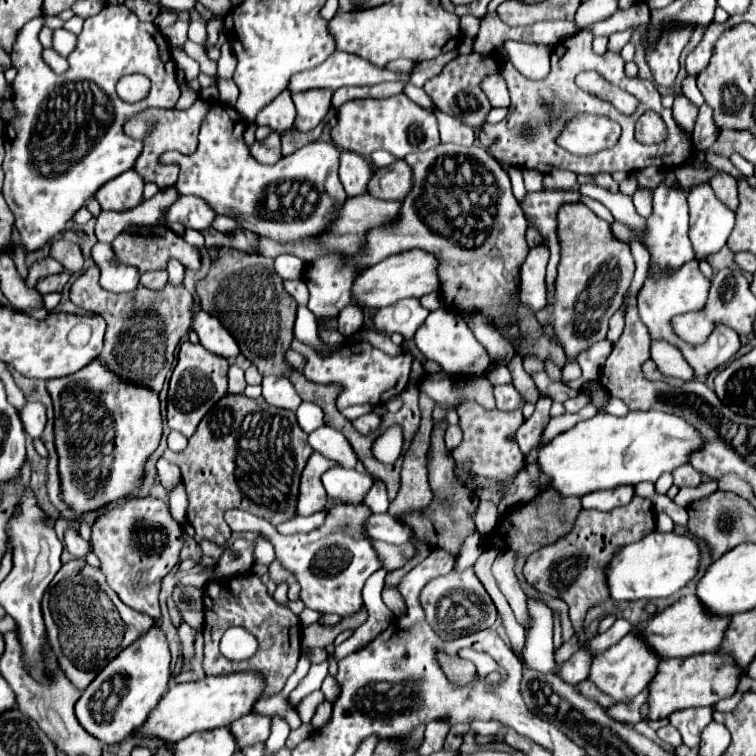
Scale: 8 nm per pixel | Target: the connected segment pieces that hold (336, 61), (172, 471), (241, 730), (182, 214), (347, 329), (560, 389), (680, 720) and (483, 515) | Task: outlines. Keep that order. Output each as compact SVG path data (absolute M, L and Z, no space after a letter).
M334 51L322 65L296 73L290 79L290 91L308 91L318 87L350 87L350 85L378 85L386 81L402 81L406 83L410 73L394 73L388 69L380 69L362 57L354 57L354 53Z
M160 458L156 464L158 476L168 495L180 479L180 469L176 465L165 465L164 459Z
M248 713L246 717L240 717L238 721L234 721L230 725L230 729L238 737L240 747L246 747L246 745L254 745L258 741L266 741L270 735L270 725L272 725L272 717Z
M178 197L166 213L166 223L182 223L188 229L204 231L214 221L216 213L198 197Z
M346 307L340 315L338 315L338 331L344 337L352 337L354 333L358 333L358 329L364 323L364 315L360 307Z
M536 373L536 375L532 377L532 381L536 383L536 387L538 387L538 391L540 391L542 397L548 395L548 397L552 397L554 401L560 401L560 403L564 403L566 399L572 399L572 397L578 395L578 389L572 389L572 387L568 387L568 385L564 385L564 383L550 381L546 373Z
M694 707L694 709L674 711L668 719L670 719L670 725L674 725L680 731L684 745L698 747L700 733L712 721L712 707Z
M490 501L480 503L478 511L474 513L474 521L480 533L492 533L496 529L496 505Z

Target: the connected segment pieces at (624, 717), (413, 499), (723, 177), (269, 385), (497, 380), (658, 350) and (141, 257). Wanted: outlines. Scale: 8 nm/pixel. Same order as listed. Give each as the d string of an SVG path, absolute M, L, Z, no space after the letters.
M645 688L629 703L618 703L608 709L607 714L615 720L625 721L634 725L641 720L639 709L646 702L647 695L648 688Z
M420 397L420 411L422 423L418 433L414 435L408 451L404 453L402 465L402 483L396 499L390 503L388 513L398 517L406 509L424 509L430 501L430 485L428 485L428 449L430 449L430 435L432 435L432 409L426 397Z
M716 173L710 181L710 187L714 189L716 197L732 211L738 209L738 183L734 177L726 175L726 173Z
M278 375L264 377L262 397L274 407L290 409L290 411L296 411L298 405L302 403L302 399L298 397L298 393L296 393L294 385L288 381L288 377L278 377Z
M497 365L488 375L492 384L507 384L512 382L512 376L506 366Z
M664 339L652 341L652 359L656 361L658 369L662 373L668 373L670 377L680 377L684 381L694 377L694 369L688 365L688 361L680 353L680 349Z
M142 227L140 233L136 233L136 235L128 235L128 233L118 235L112 241L114 251L118 251L118 261L126 261L128 265L138 267L140 273L166 269L168 259L178 259L184 267L192 267L192 269L200 267L200 253L198 253L198 249L190 247L182 237L178 237L176 233L172 233L166 227L158 227L158 231L160 231L160 237L150 237L150 235L156 235L156 227Z

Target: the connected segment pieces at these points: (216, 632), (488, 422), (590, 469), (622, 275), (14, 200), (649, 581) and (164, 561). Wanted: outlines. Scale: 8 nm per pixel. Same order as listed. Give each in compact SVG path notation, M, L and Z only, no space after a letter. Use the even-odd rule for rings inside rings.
M254 573L236 575L230 579L210 581L204 589L204 671L206 675L222 675L234 669L240 671L260 671L266 677L266 689L262 697L276 695L282 691L286 679L294 673L298 657L302 653L300 647L300 617L292 613L286 605L278 603L272 595L268 595L266 585ZM240 625L250 631L258 639L258 651L248 661L230 661L220 649L220 637L228 627Z
M468 401L462 403L458 409L458 425L462 429L462 443L452 449L452 457L456 463L472 463L472 471L478 475L486 475L486 477L494 477L500 481L508 481L512 477L518 475L518 471L524 469L526 461L522 451L518 449L518 443L514 439L518 427L524 423L522 411L498 411L498 409L478 409L478 403Z
M628 411L624 417L598 413L544 445L538 463L540 469L552 477L552 487L558 489L562 497L582 497L590 491L614 489L616 485L636 485L640 481L656 483L662 473L686 465L702 447L704 439L698 429L672 413Z
M584 203L564 205L558 211L558 237L562 245L562 259L556 279L556 305L546 305L536 319L540 323L550 321L554 325L556 335L564 345L568 363L572 363L582 351L606 337L608 321L620 309L626 289L632 281L634 259L630 255L628 243L616 239L610 225Z
M106 5L98 15L84 21L84 29L78 35L78 47L70 53L70 69L64 75L56 75L42 59L42 45L38 33L44 27L44 17L28 21L12 49L12 65L16 69L16 79L12 83L16 97L14 105L18 117L8 123L4 133L4 189L2 195L16 217L16 227L22 235L24 247L28 253L42 247L48 239L60 235L70 217L86 205L90 197L110 179L132 169L134 161L142 153L142 141L126 137L122 123L126 117L134 115L134 103L124 103L116 95L116 83L120 77L130 73L142 73L150 79L150 91L139 103L136 111L146 107L174 107L180 97L176 83L176 67L170 53L170 47L162 33L152 23L142 23L126 5Z
M652 531L644 539L636 541L634 545L622 547L610 569L606 569L610 595L618 601L634 601L634 599L666 599L686 587L698 573L700 565L700 547L696 539L678 533L660 533Z
M142 497L128 499L122 507L104 509L92 527L90 541L96 557L100 559L102 573L120 601L130 609L146 613L158 621L160 581L172 571L172 567L178 565L178 555L182 549L182 529L180 523L172 519L168 505L154 497Z

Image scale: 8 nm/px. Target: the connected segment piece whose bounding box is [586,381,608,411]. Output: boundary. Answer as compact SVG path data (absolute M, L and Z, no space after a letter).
M588 381L586 387L590 387L592 395L590 395L590 403L594 403L598 407L598 411L604 411L604 405L608 401L608 393L596 383L596 381Z

